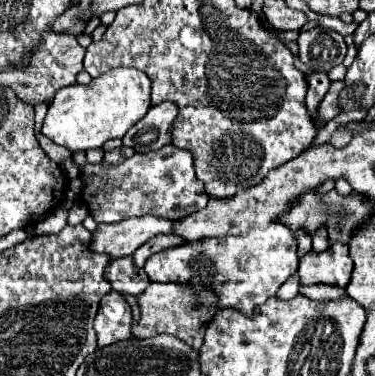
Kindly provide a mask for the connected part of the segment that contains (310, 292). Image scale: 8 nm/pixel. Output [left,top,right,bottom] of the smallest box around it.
[299,285,347,301]

